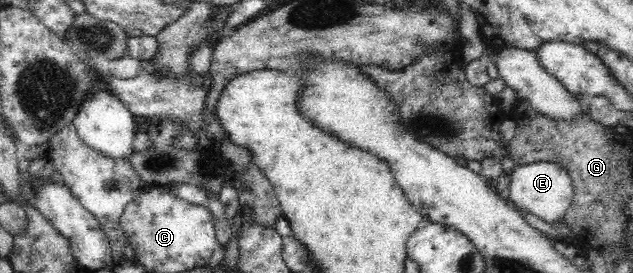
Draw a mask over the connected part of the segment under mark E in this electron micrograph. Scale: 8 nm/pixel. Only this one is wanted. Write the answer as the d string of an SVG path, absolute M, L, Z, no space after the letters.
M537 161L526 165L516 165L509 182L510 199L517 206L536 214L546 222L553 224L562 219L573 199L572 179L567 169L547 161Z

